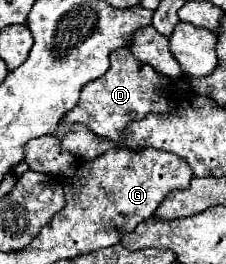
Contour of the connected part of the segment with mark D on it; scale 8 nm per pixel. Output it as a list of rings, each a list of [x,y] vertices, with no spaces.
[[[123,47],[123,49],[111,53],[109,71],[103,77],[87,83],[83,87],[77,107],[71,109],[63,117],[63,121],[67,121],[67,123],[83,123],[95,135],[117,141],[123,127],[129,121],[143,119],[147,113],[155,113],[155,111],[165,113],[167,107],[169,107],[169,99],[159,89],[159,73],[153,67],[137,61],[133,57],[133,53],[127,47]]]

